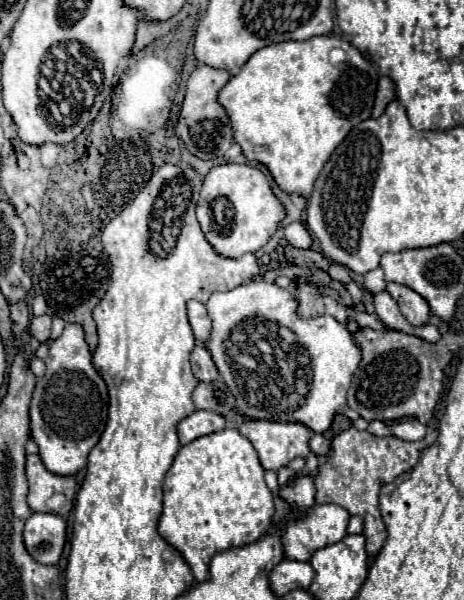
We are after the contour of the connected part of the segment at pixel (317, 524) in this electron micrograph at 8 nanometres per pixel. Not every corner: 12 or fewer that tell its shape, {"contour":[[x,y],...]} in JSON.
{"contour":[[313,504],[287,522],[285,558],[309,562],[345,538],[349,514]]}

